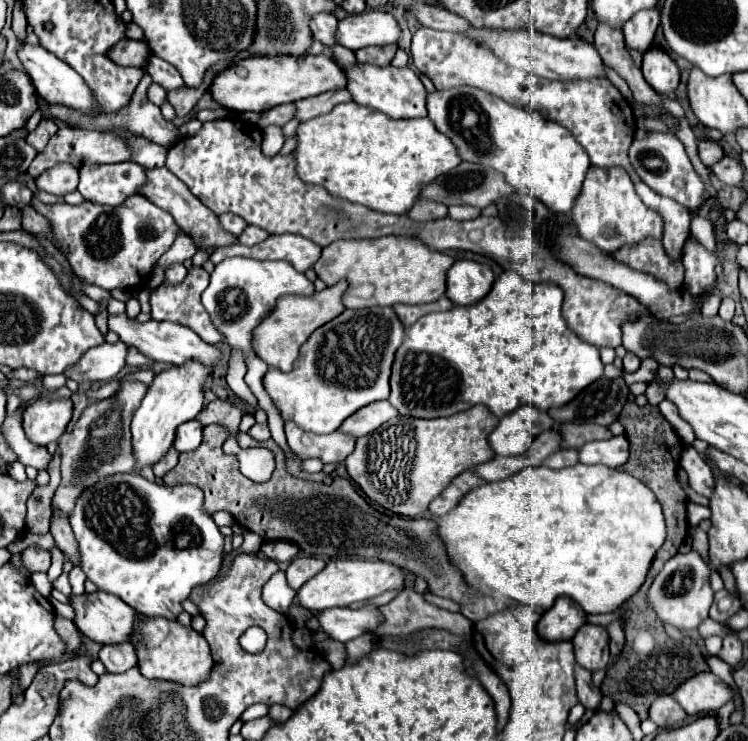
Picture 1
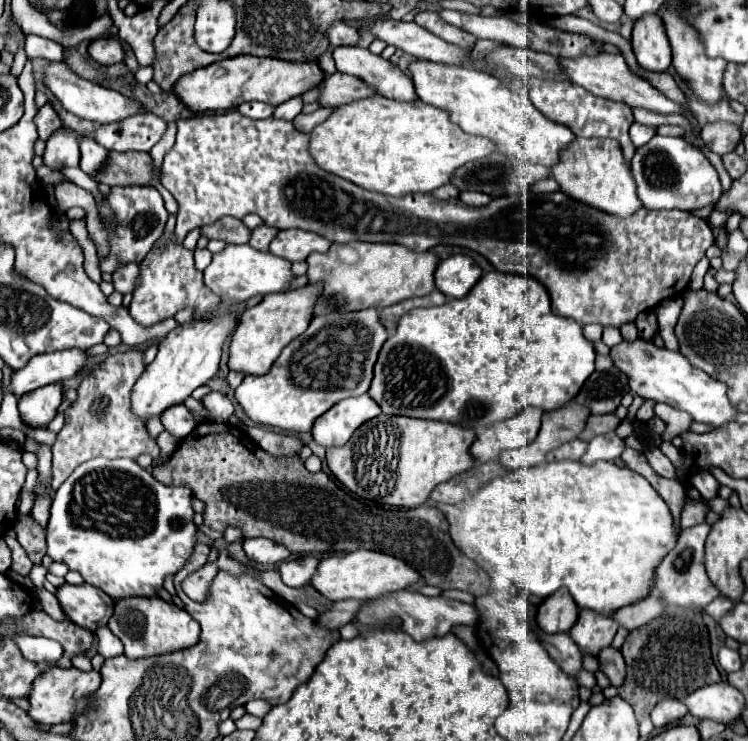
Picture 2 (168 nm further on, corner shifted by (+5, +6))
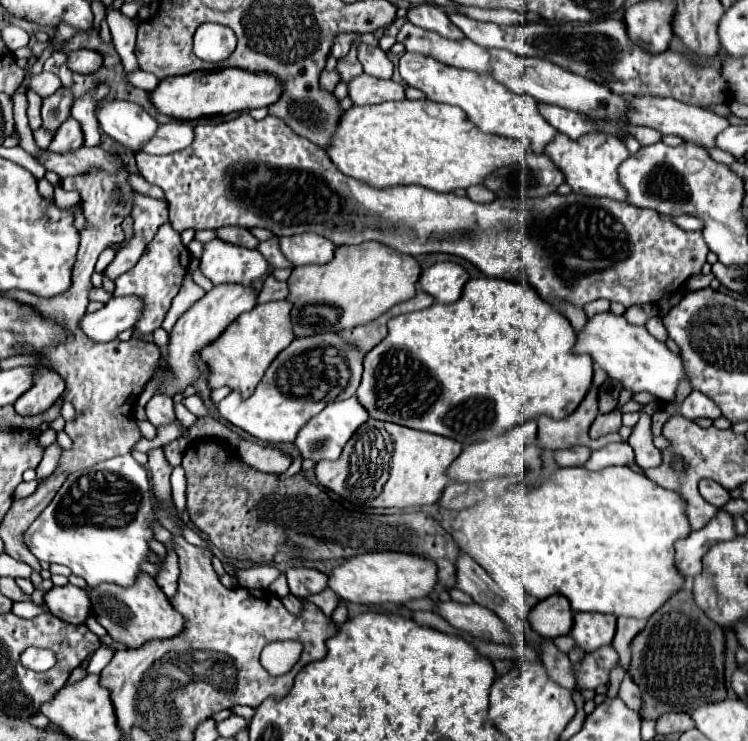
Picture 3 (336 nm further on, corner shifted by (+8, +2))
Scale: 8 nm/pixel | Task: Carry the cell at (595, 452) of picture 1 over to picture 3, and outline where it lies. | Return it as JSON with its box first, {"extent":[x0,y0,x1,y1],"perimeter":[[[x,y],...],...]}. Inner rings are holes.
{"extent":[584,442,634,470],"perimeter":[[[620,442],[620,444],[608,444],[600,450],[594,450],[584,466],[588,470],[602,470],[608,466],[626,466],[630,462],[634,462],[634,452],[628,442]]]}

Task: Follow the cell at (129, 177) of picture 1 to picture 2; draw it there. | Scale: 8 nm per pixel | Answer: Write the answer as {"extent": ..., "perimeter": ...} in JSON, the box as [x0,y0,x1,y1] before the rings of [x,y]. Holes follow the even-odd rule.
{"extent":[81,136,107,176],"perimeter":[[[85,136],[85,140],[81,140],[81,170],[89,176],[95,176],[99,172],[99,168],[103,166],[103,162],[107,160],[107,150],[97,146],[97,142],[93,142],[93,138]]]}

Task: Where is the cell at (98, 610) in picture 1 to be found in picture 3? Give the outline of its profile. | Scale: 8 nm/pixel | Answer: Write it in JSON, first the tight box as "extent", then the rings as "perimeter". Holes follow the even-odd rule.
{"extent":[44,584,92,624],"perimeter":[[[72,584],[54,586],[50,592],[44,594],[44,604],[56,618],[70,624],[84,624],[86,618],[92,614],[88,590],[76,588]]]}

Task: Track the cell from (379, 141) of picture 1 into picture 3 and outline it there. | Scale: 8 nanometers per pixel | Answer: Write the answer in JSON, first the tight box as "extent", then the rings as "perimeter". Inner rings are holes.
{"extent":[324,100,528,192],"perimeter":[[[398,100],[374,106],[352,106],[340,116],[336,132],[324,150],[342,174],[366,182],[372,188],[416,184],[434,192],[452,192],[456,188],[480,184],[486,174],[496,168],[520,162],[522,154],[528,152],[526,142],[514,142],[510,138],[498,138],[494,134],[478,134],[478,130],[466,122],[466,114],[462,114],[462,110],[426,100]]]}

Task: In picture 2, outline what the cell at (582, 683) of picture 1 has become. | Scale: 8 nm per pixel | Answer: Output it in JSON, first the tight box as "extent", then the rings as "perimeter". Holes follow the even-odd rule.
{"extent":[539,632,581,676],"perimeter":[[[539,632],[541,644],[549,652],[549,656],[569,674],[575,676],[581,670],[581,650],[579,646],[569,638],[569,634],[545,634]]]}

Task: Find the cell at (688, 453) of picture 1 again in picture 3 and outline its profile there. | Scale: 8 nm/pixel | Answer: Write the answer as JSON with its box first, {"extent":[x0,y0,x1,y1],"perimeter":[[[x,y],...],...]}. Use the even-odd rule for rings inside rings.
{"extent":[700,480,730,508],"perimeter":[[[702,480],[702,482],[700,482],[700,494],[702,494],[702,498],[704,498],[706,502],[710,502],[710,504],[716,506],[716,508],[724,506],[724,504],[730,500],[728,490],[722,488],[722,486],[720,486],[718,482],[714,482],[714,480]]]}

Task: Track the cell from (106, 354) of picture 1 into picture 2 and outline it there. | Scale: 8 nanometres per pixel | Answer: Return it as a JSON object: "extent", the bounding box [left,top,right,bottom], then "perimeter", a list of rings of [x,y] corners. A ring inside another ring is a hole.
{"extent":[7,350,87,396],"perimeter":[[[61,350],[33,356],[27,366],[13,372],[7,392],[23,396],[45,384],[63,382],[67,378],[73,378],[85,366],[85,362],[87,356],[83,350]]]}

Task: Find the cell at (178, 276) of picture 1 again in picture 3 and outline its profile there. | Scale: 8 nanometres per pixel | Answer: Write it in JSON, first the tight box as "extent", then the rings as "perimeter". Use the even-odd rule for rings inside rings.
{"extent":[136,112,710,310],"perimeter":[[[242,112],[238,118],[220,124],[198,124],[188,148],[166,156],[138,152],[136,164],[138,172],[150,184],[164,190],[170,208],[170,226],[176,232],[188,228],[216,230],[220,226],[260,226],[276,236],[314,232],[330,238],[336,246],[374,240],[410,256],[432,252],[454,254],[472,262],[486,276],[528,282],[538,290],[540,298],[556,310],[562,310],[566,304],[584,308],[584,304],[598,298],[620,302],[624,308],[658,302],[666,292],[680,290],[690,276],[700,274],[706,254],[710,252],[702,232],[686,232],[674,222],[662,220],[654,210],[642,210],[628,202],[614,202],[610,198],[586,198],[572,192],[566,196],[548,194],[526,200],[496,198],[488,204],[474,204],[452,192],[430,194],[430,190],[420,190],[420,186],[370,190],[364,182],[346,178],[338,168],[334,168],[322,148],[298,136],[276,116],[254,120],[248,112]]]}

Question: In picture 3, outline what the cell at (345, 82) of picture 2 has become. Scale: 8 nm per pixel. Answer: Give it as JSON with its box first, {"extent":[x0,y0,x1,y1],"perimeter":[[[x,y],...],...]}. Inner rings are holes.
{"extent":[346,74,404,104],"perimeter":[[[360,74],[346,84],[348,96],[354,104],[380,104],[404,98],[404,86],[394,80],[380,80],[368,74]]]}

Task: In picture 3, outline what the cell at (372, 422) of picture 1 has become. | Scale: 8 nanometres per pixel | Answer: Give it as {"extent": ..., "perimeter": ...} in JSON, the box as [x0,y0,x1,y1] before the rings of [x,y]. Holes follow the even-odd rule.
{"extent":[294,396,368,462],"perimeter":[[[352,396],[348,400],[342,400],[342,402],[332,402],[298,432],[298,438],[294,440],[294,444],[298,446],[298,450],[304,458],[312,458],[314,462],[320,462],[324,458],[326,460],[336,460],[340,456],[344,444],[350,440],[350,436],[366,420],[368,420],[368,412],[364,410],[364,406],[358,402],[356,396]]]}

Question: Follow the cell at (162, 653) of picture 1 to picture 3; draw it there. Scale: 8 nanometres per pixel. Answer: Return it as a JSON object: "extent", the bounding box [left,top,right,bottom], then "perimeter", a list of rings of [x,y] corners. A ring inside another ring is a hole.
{"extent":[90,572,184,648],"perimeter":[[[144,572],[138,574],[138,582],[134,582],[134,586],[128,588],[110,586],[110,584],[96,586],[94,590],[90,590],[90,598],[92,598],[94,618],[106,628],[112,640],[124,644],[126,648],[140,648],[150,640],[174,638],[184,628],[182,614],[170,604],[164,592],[156,586],[154,578]]]}

